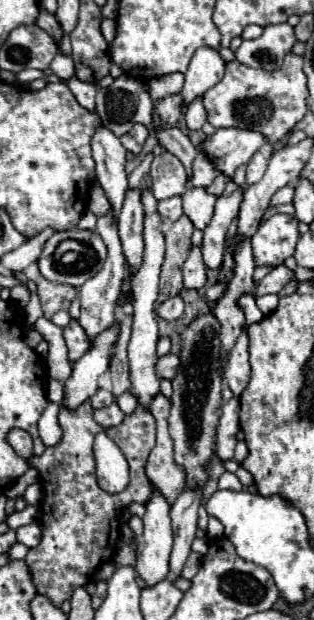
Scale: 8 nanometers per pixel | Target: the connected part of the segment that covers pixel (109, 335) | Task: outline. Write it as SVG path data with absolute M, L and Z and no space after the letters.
M118 322L92 338L86 354L72 364L72 374L64 380L62 404L74 412L80 404L90 400L98 390L98 378L110 368L110 350L118 340Z

